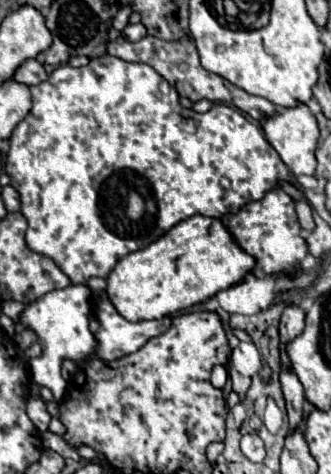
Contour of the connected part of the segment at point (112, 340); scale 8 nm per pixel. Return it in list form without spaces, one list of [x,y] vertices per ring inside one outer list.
[[[102,292],[100,300],[94,298],[96,318],[100,322],[100,330],[94,334],[98,340],[96,354],[98,358],[110,362],[140,350],[150,338],[164,334],[170,328],[170,318],[164,316],[160,320],[146,320],[146,322],[128,322],[124,320],[116,308],[110,304],[106,294]]]

